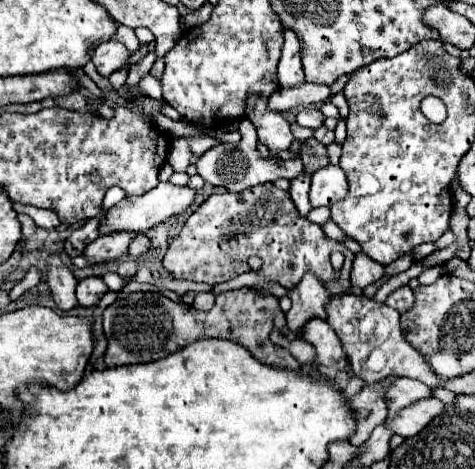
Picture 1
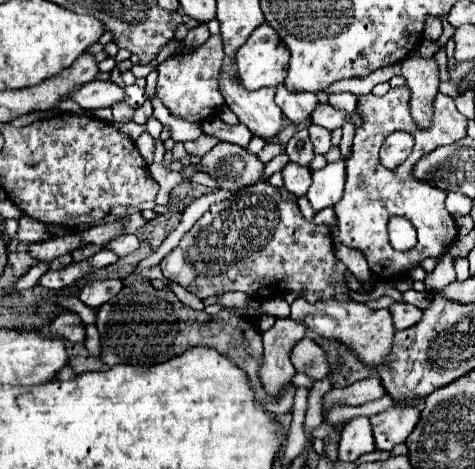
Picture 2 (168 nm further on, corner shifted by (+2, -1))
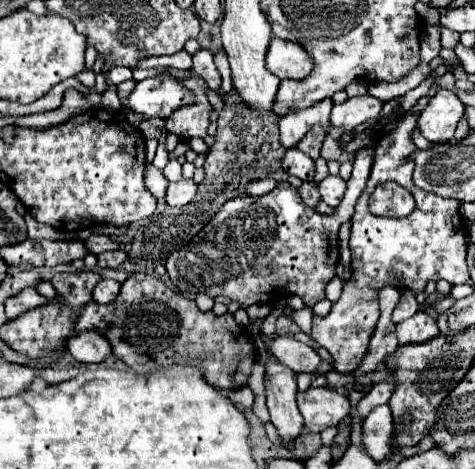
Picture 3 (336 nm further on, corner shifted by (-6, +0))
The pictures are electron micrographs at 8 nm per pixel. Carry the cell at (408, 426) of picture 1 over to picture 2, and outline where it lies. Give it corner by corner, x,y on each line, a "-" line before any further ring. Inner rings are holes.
390,407
370,417
376,449
390,451
398,443
404,443
418,423
418,407

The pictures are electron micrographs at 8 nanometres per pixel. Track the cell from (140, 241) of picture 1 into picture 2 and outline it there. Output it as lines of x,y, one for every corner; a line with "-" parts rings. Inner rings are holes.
118,235
116,239
110,239
110,241
104,245
104,249
116,253
118,257
124,257
124,255
134,253
134,251
138,249
138,245
140,245
140,241
138,241
136,235

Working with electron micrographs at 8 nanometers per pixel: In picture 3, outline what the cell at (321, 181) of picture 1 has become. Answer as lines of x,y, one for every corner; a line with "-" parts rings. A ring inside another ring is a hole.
328,174
322,182
318,182
316,188
318,188
322,200
324,200
328,206
336,208
336,206
340,204
340,200
342,200
344,192
346,192
346,180
342,180
340,176

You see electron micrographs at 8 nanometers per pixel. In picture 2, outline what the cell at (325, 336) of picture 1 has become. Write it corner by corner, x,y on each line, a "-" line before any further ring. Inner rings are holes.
306,337
302,341
298,341
296,347
292,349
292,363
294,363
296,371
308,375
314,381
320,381
328,375
326,351

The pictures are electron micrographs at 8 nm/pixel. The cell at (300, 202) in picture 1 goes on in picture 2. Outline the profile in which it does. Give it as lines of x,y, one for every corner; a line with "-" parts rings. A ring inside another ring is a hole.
286,163
286,167
282,169
282,175
284,175
284,187
300,197
300,195
306,195
310,183
312,183
312,173
308,167
302,167
298,163

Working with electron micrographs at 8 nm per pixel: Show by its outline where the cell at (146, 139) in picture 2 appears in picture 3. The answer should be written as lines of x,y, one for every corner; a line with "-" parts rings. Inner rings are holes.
170,158
166,168
164,168
164,176
174,182
174,180
182,180
182,164
176,158

